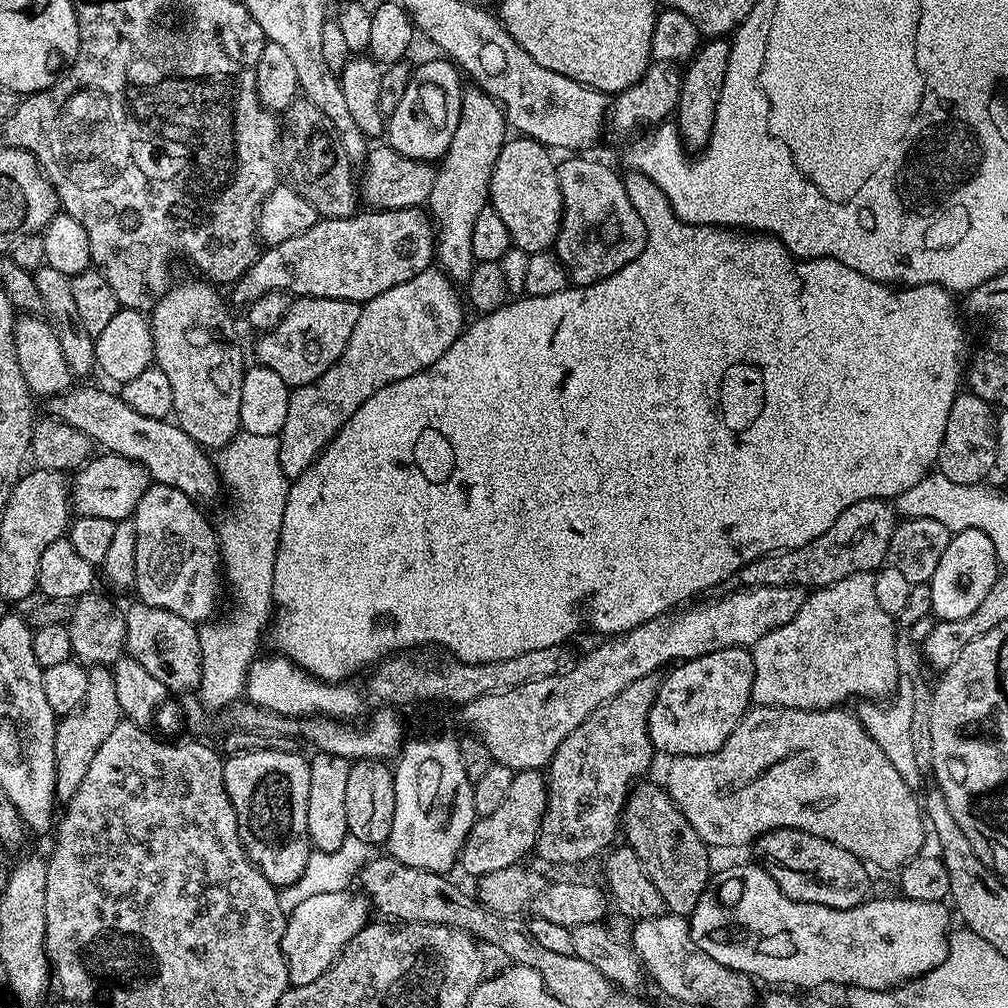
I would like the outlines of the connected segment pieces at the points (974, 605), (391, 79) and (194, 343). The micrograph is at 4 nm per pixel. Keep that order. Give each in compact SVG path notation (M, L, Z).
M959 529L943 551L937 570L930 581L933 598L931 615L936 620L957 620L966 618L966 614L974 614L974 610L982 606L982 598L990 594L990 586L994 586L1001 572L1002 565L1000 559L996 557L994 542L990 542L990 538L982 534L982 530Z
M439 59L428 60L425 64L418 65L413 72L407 68L407 63L389 64L380 73L382 87L378 93L378 110L382 110L382 114L387 118L386 140L394 151L406 158L439 161L450 146L450 138L454 138L454 130L458 130L462 98L466 91L465 85L460 85L462 73L451 60Z
M197 281L169 287L163 298L151 308L150 323L156 351L154 364L164 371L166 378L170 378L170 390L174 390L172 411L175 423L205 449L219 450L241 431L240 407L246 363L239 346L231 344L232 316L218 294L219 289L207 281Z

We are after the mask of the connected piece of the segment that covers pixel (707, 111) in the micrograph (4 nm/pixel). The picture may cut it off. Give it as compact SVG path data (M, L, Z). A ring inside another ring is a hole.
M705 39L692 59L687 61L680 77L680 97L676 103L674 127L689 145L697 144L697 149L700 150L710 142L714 118L718 114L718 98L722 98L722 86L726 82L726 70L730 66L731 49L731 43L727 39Z

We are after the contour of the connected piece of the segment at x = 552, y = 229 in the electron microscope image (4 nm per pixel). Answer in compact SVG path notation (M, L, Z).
M509 139L502 146L502 154L498 154L498 162L494 162L494 174L490 178L491 208L505 223L513 245L529 254L549 251L560 233L564 203L556 173L558 164L555 159L552 161L552 156L553 153L537 140Z

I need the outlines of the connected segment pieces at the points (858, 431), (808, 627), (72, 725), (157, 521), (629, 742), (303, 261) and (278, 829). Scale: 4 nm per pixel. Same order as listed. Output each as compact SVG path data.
M629 171L629 172L628 172L628 173L627 173L627 175L625 175L625 176L624 176L624 177L623 177L623 181L624 181L624 185L625 185L625 186L626 186L626 194L630 194L630 202L634 202L634 210L638 210L638 218L642 218L642 222L643 222L643 223L644 223L644 225L645 225L645 226L646 226L646 230L647 230L647 231L648 231L648 237L647 237L647 238L646 238L646 246L645 246L645 247L644 247L644 249L643 249L643 250L642 250L642 254L638 254L638 258L634 258L634 262L630 262L630 263L629 263L629 264L627 264L627 265L626 265L626 266L622 266L622 270L618 270L618 271L617 271L617 272L615 272L615 273L614 273L614 274L610 274L610 275L609 275L609 276L608 276L608 277L606 277L606 278L605 278L605 280L599 280L599 281L598 281L598 282L594 282L594 283L593 283L593 284L585 284L585 285L583 285L583 286L569 286L569 287L568 287L568 288L567 288L567 289L566 289L566 290L562 290L562 294L550 294L550 295L549 295L549 296L547 296L547 297L546 297L546 298L538 298L538 297L537 297L537 296L524 296L524 297L523 297L523 298L516 298L516 299L513 299L513 300L512 300L512 301L511 301L511 302L509 302L509 303L506 303L506 304L504 304L504 305L503 305L503 306L502 306L502 307L501 307L501 308L499 308L499 309L498 309L498 310L494 310L494 311L493 311L493 312L486 312L486 313L483 313L483 315L481 315L481 316L480 316L480 317L479 317L479 318L476 318L476 319L480 319L480 320L476 320L476 321L474 321L474 322L473 322L473 324L472 324L472 321L471 321L471 323L469 323L469 324L468 324L468 325L467 325L467 327L465 327L465 329L464 329L464 331L463 331L463 332L461 332L461 334L460 334L460 336L459 336L459 337L458 337L458 339L457 339L457 340L456 340L456 341L455 341L455 342L454 342L454 346L450 346L450 350L446 350L446 354L442 354L442 358L438 358L438 362L434 362L434 366L430 366L430 367L429 367L429 368L427 368L427 369L426 369L426 370L422 370L422 371L421 371L421 372L419 372L419 373L418 373L418 374L410 374L410 378L402 378L402 379L401 379L401 380L399 380L399 381L398 381L398 382L390 382L390 383L389 383L389 384L387 384L387 385L386 385L386 386L382 386L382 387L381 387L381 388L380 388L380 389L379 389L379 390L377 390L377 392L375 392L375 393L374 393L374 394L370 394L370 398L366 398L366 402L362 402L362 406L358 406L358 410L354 410L354 414L353 414L353 415L352 415L352 417L350 417L350 418L349 418L349 419L348 419L348 421L346 421L346 423L345 423L345 424L343 424L343 425L342 425L342 427L340 427L340 429L339 429L339 430L338 430L338 434L337 434L337 435L336 435L336 436L335 436L335 437L334 437L334 438L333 438L333 439L332 439L332 441L331 441L331 442L330 442L330 443L329 443L329 444L328 444L328 445L327 445L327 446L326 446L326 447L324 447L324 448L323 448L323 450L321 450L321 451L320 451L320 454L319 454L319 456L317 456L317 457L316 457L316 463L314 463L314 464L312 464L312 465L311 465L311 466L310 466L310 467L309 467L309 468L308 468L308 469L307 469L307 470L306 470L306 471L305 471L305 472L304 472L304 473L302 473L302 474L301 474L301 475L300 475L300 476L298 476L298 477L295 477L295 479L293 479L293 480L292 480L292 481L291 481L291 483L289 483L289 485L288 485L288 501L287 501L287 502L286 502L286 508L285 508L285 513L284 513L284 514L282 514L282 524L281 524L281 532L280 532L280 540L279 540L279 544L278 544L278 546L277 546L277 554L276 554L276 557L275 557L275 558L274 558L274 580L273 580L273 600L272 600L272 603L273 603L273 605L274 605L274 615L273 615L273 616L272 616L272 617L271 617L271 621L270 621L270 634L271 634L271 632L272 632L272 644L273 644L273 646L274 646L274 647L276 647L276 648L274 648L274 649L275 649L275 651L276 651L276 652L277 652L277 653L279 653L279 655L282 655L282 656L284 656L284 657L285 657L285 658L286 658L286 659L290 659L290 660L292 660L292 661L293 661L293 663L295 663L295 664L296 664L296 665L297 665L297 666L298 666L298 667L300 667L300 668L304 668L304 669L305 669L305 671L307 671L307 672L308 672L308 673L309 673L309 674L310 674L310 675L312 675L312 676L316 676L316 677L317 677L317 679L319 679L319 680L325 680L325 681L335 681L335 682L344 682L344 681L347 681L347 680L348 680L348 679L349 679L349 678L350 678L350 677L347 677L347 676L352 676L352 675L354 675L354 674L355 674L355 672L360 672L360 671L362 671L362 672L361 672L361 673L363 673L363 672L364 672L364 671L365 671L365 669L367 669L367 668L368 668L368 667L369 667L369 666L371 666L371 665L373 665L373 664L375 664L375 663L376 663L376 661L377 661L377 660L382 660L382 659L385 659L385 658L387 658L387 657L389 657L389 656L391 656L391 655L393 655L393 654L395 654L395 653L398 653L398 652L403 652L403 651L404 651L404 649L406 649L406 648L418 648L418 647L421 647L421 646L437 646L437 645L436 645L436 644L444 644L444 648L443 648L443 651L444 651L444 652L445 652L445 653L448 653L448 654L451 654L451 655L453 655L453 656L456 656L456 657L457 657L457 658L459 658L459 659L460 659L460 660L463 660L463 661L464 661L464 663L466 663L466 664L481 664L481 663L482 663L482 662L498 662L498 661L499 661L499 660L505 660L505 659L506 659L506 658L518 658L518 654L526 654L526 653L527 653L527 652L529 652L529 651L530 651L530 650L542 650L542 646L554 646L554 645L555 645L555 644L562 644L562 643L565 643L565 642L568 642L568 641L571 641L571 639L570 639L570 638L571 638L571 636L572 636L572 635L574 635L574 634L575 634L575 632L576 632L576 631L578 631L578 630L579 630L579 628L580 628L580 627L582 627L582 626L583 626L583 624L585 624L585 626L586 626L586 627L588 627L588 628L593 628L593 630L594 630L594 631L596 631L596 632L608 632L608 633L604 633L604 634L619 634L619 633L622 633L622 632L629 632L629 630L630 630L630 629L632 629L632 628L637 628L637 626L639 626L639 624L644 624L644 623L645 623L645 622L647 622L647 621L648 621L648 620L653 620L653 618L655 618L655 616L663 616L663 615L665 615L665 614L667 614L667 613L669 613L669 612L671 612L671 611L673 611L673 610L676 610L676 609L679 609L679 608L680 608L680 607L681 607L681 605L683 605L683 604L684 604L684 603L685 603L685 602L688 602L688 601L691 601L691 600L692 600L692 599L693 599L693 598L696 598L696 597L692 597L692 598L691 598L691 596L696 596L696 595L698 595L698 594L699 594L699 592L704 592L704 591L706 591L706 590L707 590L707 588L712 588L712 587L714 587L714 586L715 586L715 584L720 584L720 583L722 583L722 582L723 582L723 580L728 580L728 579L730 579L730 578L731 578L731 576L732 576L732 579L733 579L733 577L735 577L735 576L736 576L736 575L737 575L737 574L739 574L739 572L741 572L741 571L742 571L742 569L744 569L744 568L745 568L745 566L747 566L747 565L748 565L748 563L749 563L749 562L750 562L750 561L751 561L751 560L757 560L757 559L758 559L758 558L762 558L762 557L763 557L763 556L768 556L768 555L770 555L770 553L771 553L771 552L783 552L783 551L784 551L784 549L785 549L785 548L797 548L797 547L798 547L798 546L806 546L806 542L814 542L814 538L818 538L818 534L826 534L826 530L830 530L830 526L834 526L834 522L835 522L835 521L836 521L836 519L837 519L837 518L838 518L838 514L842 514L842 510L846 510L846 509L847 509L847 508L849 508L849 507L850 507L850 506L854 506L854 502L862 502L862 501L863 501L863 500L887 500L887 501L891 501L891 500L892 500L892 499L893 499L893 498L895 498L895 497L896 497L896 496L897 496L897 495L898 495L898 494L902 494L902 493L903 493L903 492L905 492L905 491L906 491L906 490L910 490L910 486L915 486L915 485L916 485L916 484L917 484L917 483L918 483L918 482L922 482L922 478L923 478L923 477L924 477L924 476L926 476L926 475L928 475L928 473L929 473L929 472L931 472L931 471L933 471L933 468L934 468L934 465L935 465L935 462L936 462L936 459L937 459L937 458L938 458L938 450L939 450L939 449L940 449L940 447L941 447L941 446L942 446L942 434L946 434L946 418L947 418L947 417L948 417L948 415L949 415L949 414L950 414L950 406L954 406L954 398L955 398L955 397L956 397L956 396L957 396L957 394L958 394L958 393L959 393L959 392L960 392L960 391L961 391L961 388L962 388L962 377L963 377L963 376L964 376L964 375L965 375L965 372L966 372L966 359L965 359L965 360L964 360L964 328L963 328L963 326L962 326L962 325L960 325L960 320L959 320L959 318L958 318L958 317L956 317L956 304L955 304L955 302L954 302L954 301L952 301L952 300L955 300L955 299L954 299L954 296L953 296L953 293L951 293L951 292L949 292L949 291L948 291L948 289L946 289L946 288L940 288L940 287L939 287L939 286L937 286L937 284L914 284L914 285L911 285L911 286L904 286L904 287L901 287L901 288L900 288L900 289L899 289L899 290L893 290L893 289L892 289L892 288L891 288L891 287L889 287L889 285L887 285L887 284L880 284L880 283L879 283L879 282L878 282L878 281L876 281L876 280L871 280L871 279L870 279L870 278L866 278L866 277L865 277L865 276L863 276L863 275L862 275L862 274L858 274L858 270L850 270L850 266L846 266L846 265L845 265L845 264L843 264L843 263L842 263L842 262L838 262L838 261L837 261L837 260L835 260L835 259L834 259L834 258L826 258L826 257L825 257L825 256L819 256L819 257L818 257L818 258L814 258L814 259L813 259L813 260L809 260L809 259L807 259L807 258L800 258L800 259L797 259L797 257L795 257L795 256L793 256L793 255L792 255L792 253L791 253L791 252L789 252L789 251L788 251L788 248L787 248L787 247L786 247L786 246L785 246L785 245L784 245L784 244L783 244L783 242L781 242L781 241L780 241L780 240L778 240L778 239L776 239L776 237L774 237L774 236L769 236L769 235L767 235L767 234L749 234L749 233L748 233L748 232L747 232L747 231L744 231L744 230L733 230L733 229L730 229L730 228L716 228L716 227L715 227L715 226L713 226L713 225L712 225L712 224L688 224L688 223L686 223L686 221L685 221L685 220L679 220L679 219L678 219L678 218L677 218L677 216L676 216L676 215L675 215L675 214L674 214L674 210L673 210L673 209L672 209L672 207L671 207L671 206L670 206L670 202L669 202L669 201L668 201L668 199L667 199L667 198L666 198L666 194L662 194L662 190L658 190L658 186L657 186L657 185L656 185L656 183L655 183L655 182L653 182L653 180L651 180L651 179L650 179L650 178L646 178L646 177L645 177L645 176L644 176L644 175L643 175L643 174L641 174L641 173L640 173L640 172L634 172L634 171Z
M871 572L850 574L850 578L842 578L842 582L809 591L797 616L752 645L753 701L766 708L835 708L847 705L847 700L855 696L865 701L891 697L902 677L896 661L896 628L892 624L895 624L894 618L878 606Z
M104 666L88 668L88 681L86 682L86 698L82 706L69 716L59 717L54 734L54 766L56 767L56 799L66 802L74 798L82 778L86 778L86 770L90 770L90 762L94 754L98 754L98 746L106 742L110 730L118 726L122 719L119 708L117 691L114 690L114 678L111 671Z
M149 483L146 494L142 494L142 502L138 502L136 507L136 515L134 517L137 526L137 578L136 587L134 589L139 603L146 606L158 606L162 610L170 610L174 614L178 614L182 618L193 622L208 622L213 619L212 611L216 608L216 603L220 600L220 584L222 586L222 561L220 556L220 547L217 544L217 529L203 516L201 505L195 504L193 500L186 494L182 494L182 490L174 490L174 486L166 486L165 484Z
M656 674L638 678L638 682L630 682L626 690L602 702L602 706L598 706L598 710L594 710L586 722L582 722L582 726L570 730L562 746L558 746L552 755L552 761L546 769L548 808L544 811L534 849L535 855L540 855L546 863L580 864L591 856L599 857L613 843L611 840L618 836L618 825L624 815L629 791L643 777L640 775L651 766L654 757L652 739L648 733L648 715L650 706L654 706L660 682L661 677Z
M423 207L385 208L383 210L357 211L346 218L317 219L310 230L286 242L265 247L257 255L251 268L236 281L231 289L236 300L251 302L267 292L286 292L293 297L313 296L314 298L334 298L335 300L372 300L384 290L399 283L409 282L410 278L422 274L433 263L436 247L434 221Z
M263 748L257 752L239 752L237 756L230 756L224 760L224 785L236 811L242 846L254 862L254 866L258 866L264 877L277 886L298 882L302 870L306 870L310 851L306 822L306 806L310 798L310 770L308 760L300 755L299 751L275 752Z

